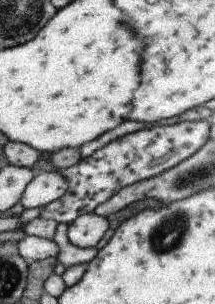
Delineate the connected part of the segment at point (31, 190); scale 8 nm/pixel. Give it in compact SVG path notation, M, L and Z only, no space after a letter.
M58 171L36 174L23 190L20 204L26 208L45 204L60 198L66 192L67 180Z

